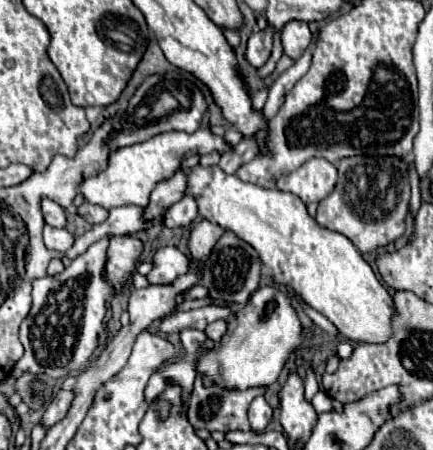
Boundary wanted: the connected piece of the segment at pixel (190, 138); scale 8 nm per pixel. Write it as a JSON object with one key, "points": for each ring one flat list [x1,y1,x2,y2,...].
{"points":[[207,127,195,131,195,133,179,133,179,131,169,131,167,135,155,135,155,139,149,139,147,143,137,143,135,147,123,147,123,151,113,151,107,159,107,167,95,175,87,177,79,185,79,193,87,203,101,205,105,209,117,207,117,205,137,205,145,207,149,203,149,193,153,187,169,179,181,165,181,161,193,153,211,153,211,151,229,151,231,147,217,135,213,135]]}

